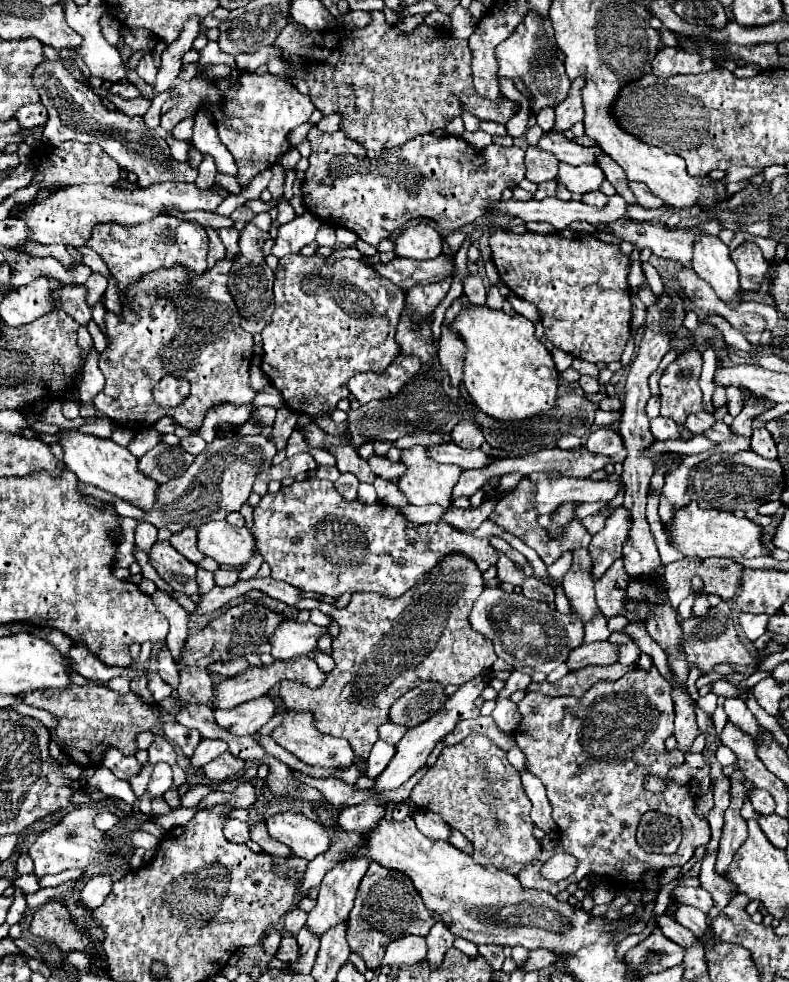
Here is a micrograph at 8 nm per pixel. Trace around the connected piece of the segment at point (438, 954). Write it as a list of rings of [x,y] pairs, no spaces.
[[[439,921],[431,933],[427,935],[427,941],[429,941],[429,955],[427,955],[427,961],[433,963],[433,965],[441,965],[445,953],[453,947],[453,933],[449,929],[449,925],[445,925],[443,921]]]

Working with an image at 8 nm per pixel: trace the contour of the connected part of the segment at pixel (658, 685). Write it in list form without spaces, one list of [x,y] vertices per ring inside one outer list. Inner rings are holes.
[[[653,667],[649,673],[635,669],[635,671],[625,673],[625,675],[623,675],[621,679],[617,679],[617,681],[611,681],[611,683],[595,683],[595,685],[589,689],[589,693],[587,693],[585,697],[581,697],[581,699],[575,699],[575,697],[547,697],[547,695],[539,693],[539,691],[527,691],[527,695],[523,697],[523,701],[517,703],[517,707],[519,707],[519,713],[521,713],[521,723],[519,723],[519,727],[513,731],[513,735],[515,735],[517,745],[521,747],[521,751],[523,751],[525,757],[527,757],[527,771],[533,773],[535,777],[539,777],[539,779],[543,781],[545,789],[547,789],[547,797],[549,797],[549,803],[551,803],[551,807],[553,807],[553,819],[555,819],[557,829],[559,829],[559,831],[557,831],[557,837],[559,837],[559,847],[557,847],[557,849],[563,849],[563,851],[567,851],[567,853],[571,853],[571,855],[577,857],[577,871],[573,873],[573,877],[565,879],[563,883],[561,883],[561,881],[559,881],[559,883],[551,883],[551,881],[545,879],[539,871],[531,872],[531,865],[527,865],[518,875],[518,879],[524,889],[541,889],[541,891],[547,891],[547,893],[551,893],[551,895],[557,895],[559,891],[567,889],[569,883],[577,883],[577,881],[581,881],[581,879],[587,877],[587,875],[589,875],[589,877],[597,877],[597,875],[599,875],[599,877],[609,877],[609,879],[613,879],[613,881],[617,881],[617,883],[637,883],[637,881],[641,881],[641,877],[643,877],[643,873],[645,873],[647,869],[683,867],[683,865],[691,859],[691,855],[693,855],[693,851],[695,851],[697,847],[709,843],[709,839],[711,839],[709,823],[707,823],[705,819],[701,819],[701,817],[695,815],[695,811],[693,811],[695,801],[687,795],[687,785],[681,787],[681,785],[675,785],[675,783],[671,783],[671,781],[667,779],[667,771],[669,771],[673,765],[683,763],[683,753],[681,753],[679,749],[665,751],[665,739],[673,735],[675,711],[673,711],[673,699],[671,699],[671,685],[669,685],[669,681],[667,681],[655,667]],[[649,775],[661,777],[661,779],[667,783],[667,791],[663,791],[663,793],[651,793],[651,791],[647,791],[647,789],[645,789],[645,779],[647,779]],[[645,811],[663,811],[663,813],[669,813],[669,815],[681,819],[681,823],[683,823],[683,841],[681,841],[681,847],[677,849],[675,855],[651,855],[651,853],[643,851],[643,849],[637,845],[637,841],[635,841],[635,829],[637,829],[639,819],[641,819],[641,815],[643,815]]]

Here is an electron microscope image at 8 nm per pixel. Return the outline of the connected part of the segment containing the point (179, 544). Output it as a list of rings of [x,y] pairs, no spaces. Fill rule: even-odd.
[[[185,527],[183,531],[171,535],[169,541],[191,563],[201,563],[205,559],[205,555],[197,549],[197,529],[195,527]]]

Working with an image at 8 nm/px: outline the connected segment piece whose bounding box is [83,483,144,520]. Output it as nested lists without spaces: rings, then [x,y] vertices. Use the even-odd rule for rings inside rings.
[[[83,483],[83,491],[85,491],[87,495],[91,495],[91,497],[97,497],[97,500],[109,501],[113,503],[117,513],[123,517],[130,517],[141,520],[142,516],[144,515],[144,511],[142,509],[139,509],[138,507],[135,507],[134,505],[119,499],[117,496],[111,493],[97,491],[95,487],[89,487],[89,485],[85,485],[85,483]]]

